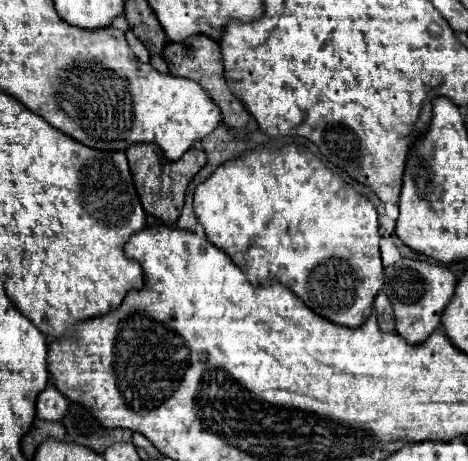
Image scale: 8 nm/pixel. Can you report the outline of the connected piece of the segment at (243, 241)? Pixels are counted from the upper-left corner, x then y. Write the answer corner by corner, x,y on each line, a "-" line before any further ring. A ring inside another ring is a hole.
290,144
284,146
282,150
254,150
244,154
242,158
234,160
234,162
226,162
222,166
218,166
218,170
196,188
194,192
194,214
198,218
198,222
202,224
206,238
220,248
222,252
226,252
232,262
244,270
244,274
248,276
248,280
252,284
272,284
272,282
280,282
284,284
290,292
294,292
308,308
312,308
318,316
340,324
340,326
348,326
348,328
358,328
362,326
368,316
372,314
372,304
376,294
382,290
384,284
384,268
382,268
382,260
380,260
380,232
378,232
378,214
376,208
372,206
372,202
368,198
364,198
362,194
358,194
350,184
346,184
340,176
332,174
312,152
308,152
302,146

